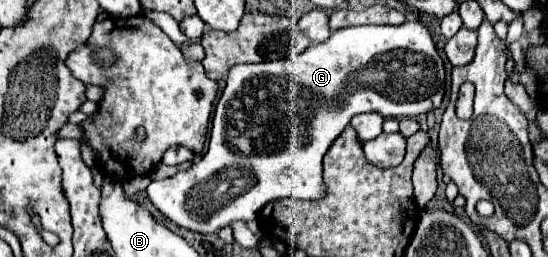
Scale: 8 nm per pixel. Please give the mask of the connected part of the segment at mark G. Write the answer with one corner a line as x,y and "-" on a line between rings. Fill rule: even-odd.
404,22
400,26
350,26
342,28
338,32
332,32
330,38
322,44
310,44
310,48
298,56
288,56
276,62
260,62
260,64
238,64
230,68
228,78
226,78
226,88
216,104
216,112
212,118
212,132
210,132
210,142
208,142
208,152
202,156
200,162
192,164
190,170
178,172
166,180
154,180
146,188
148,200
160,210
170,222
174,222
180,228
198,232
198,234
216,234
224,226
228,226
234,220
256,220
258,212
262,210
264,204
272,200
282,200
282,198
294,198
294,200
316,200
324,196
324,182
322,182
322,156
330,148
336,136
348,126
350,118
356,114
364,112
378,112
384,118
416,118
420,114
434,112
442,100
444,100
444,86
446,86
446,70
444,62
434,46
434,40
428,32
426,26
420,22

